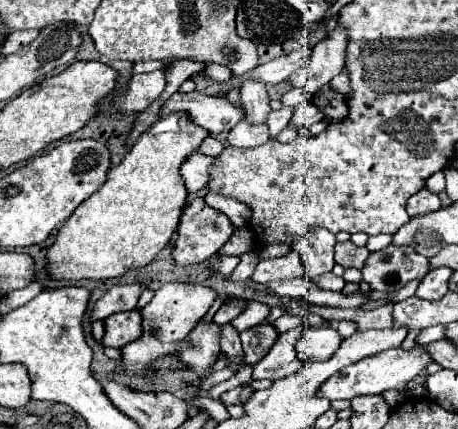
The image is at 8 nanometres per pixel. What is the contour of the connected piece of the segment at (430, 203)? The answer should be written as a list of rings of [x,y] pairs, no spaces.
[[[423,188],[421,192],[413,194],[407,202],[407,212],[409,216],[419,216],[419,214],[425,214],[425,212],[431,212],[431,210],[439,210],[441,208],[441,202],[439,202],[439,196],[429,192],[427,188]]]

